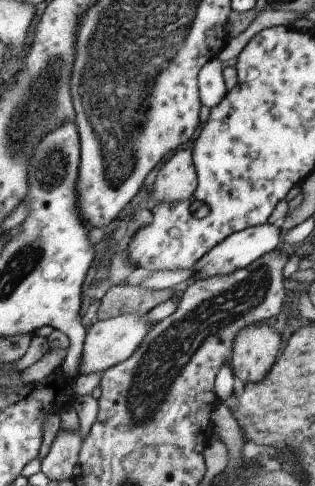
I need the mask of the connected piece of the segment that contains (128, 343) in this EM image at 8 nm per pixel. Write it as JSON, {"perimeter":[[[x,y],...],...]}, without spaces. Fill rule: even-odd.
{"perimeter":[[[121,315],[109,320],[97,321],[86,330],[82,351],[77,365],[77,374],[90,375],[101,373],[113,365],[124,361],[141,342],[142,336],[153,325],[143,315]]]}

